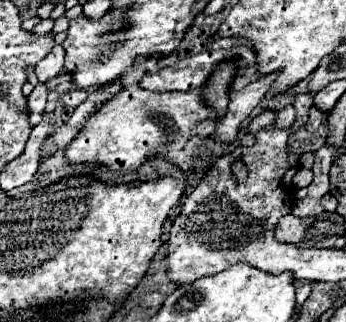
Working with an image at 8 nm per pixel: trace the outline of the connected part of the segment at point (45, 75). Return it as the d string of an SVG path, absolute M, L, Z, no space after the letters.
M55 45L53 51L35 65L35 75L37 75L37 79L39 79L41 83L45 83L47 79L59 75L61 69L63 69L63 57L65 57L65 49L63 49L61 45Z

